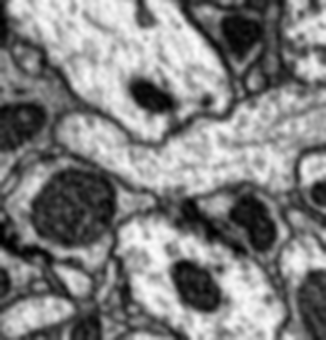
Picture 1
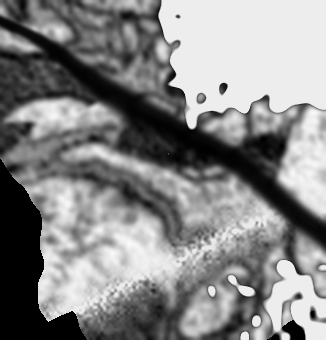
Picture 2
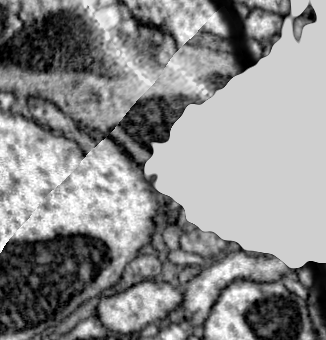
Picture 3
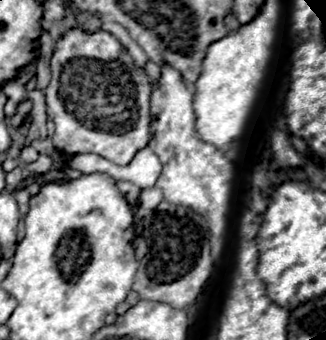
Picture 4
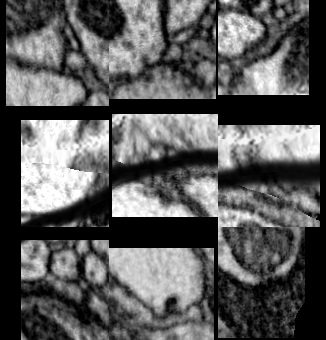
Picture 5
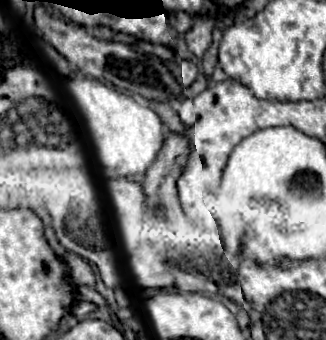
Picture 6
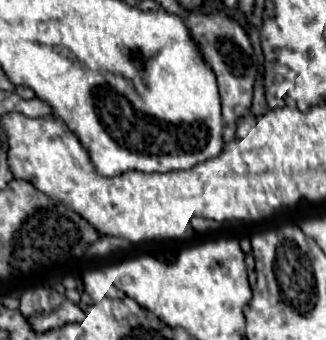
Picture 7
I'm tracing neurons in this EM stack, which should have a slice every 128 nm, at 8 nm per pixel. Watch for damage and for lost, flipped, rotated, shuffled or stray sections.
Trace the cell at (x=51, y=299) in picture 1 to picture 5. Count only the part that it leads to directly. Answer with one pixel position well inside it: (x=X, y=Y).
(x=227, y=33)

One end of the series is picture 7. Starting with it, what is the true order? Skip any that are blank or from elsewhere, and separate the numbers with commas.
7, 1, 4, 6, 5, 2, 3

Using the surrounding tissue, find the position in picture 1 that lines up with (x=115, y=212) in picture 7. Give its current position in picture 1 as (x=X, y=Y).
(x=140, y=171)

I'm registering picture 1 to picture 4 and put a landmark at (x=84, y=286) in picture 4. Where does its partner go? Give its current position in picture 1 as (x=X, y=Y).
(x=243, y=304)

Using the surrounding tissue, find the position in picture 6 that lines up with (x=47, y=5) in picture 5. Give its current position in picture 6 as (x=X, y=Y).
(x=266, y=327)

